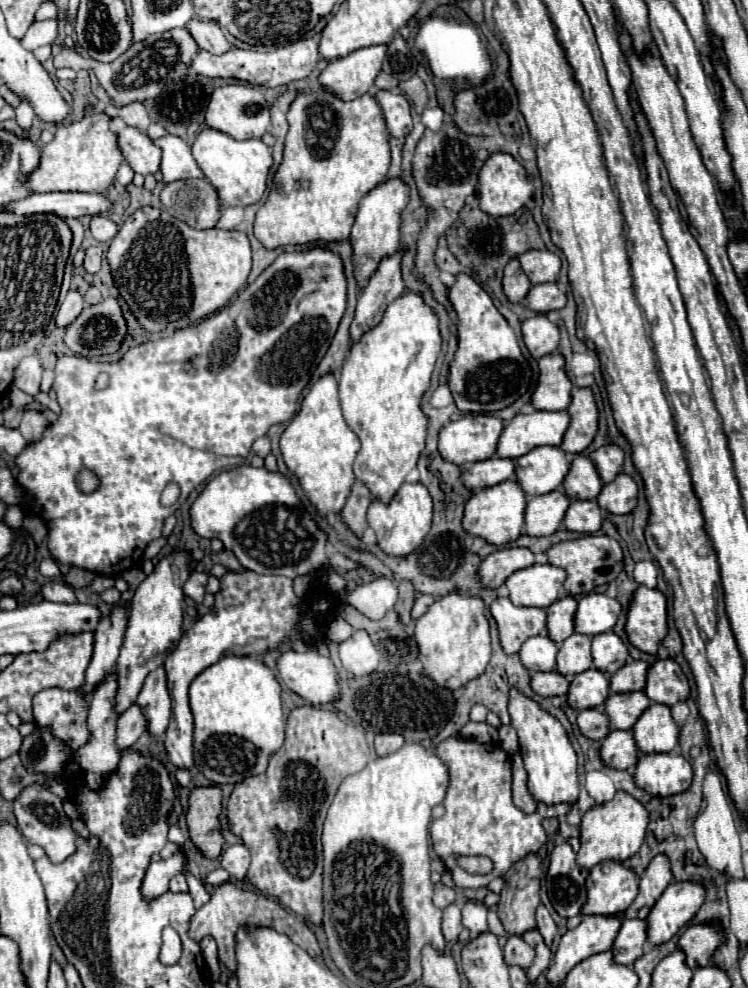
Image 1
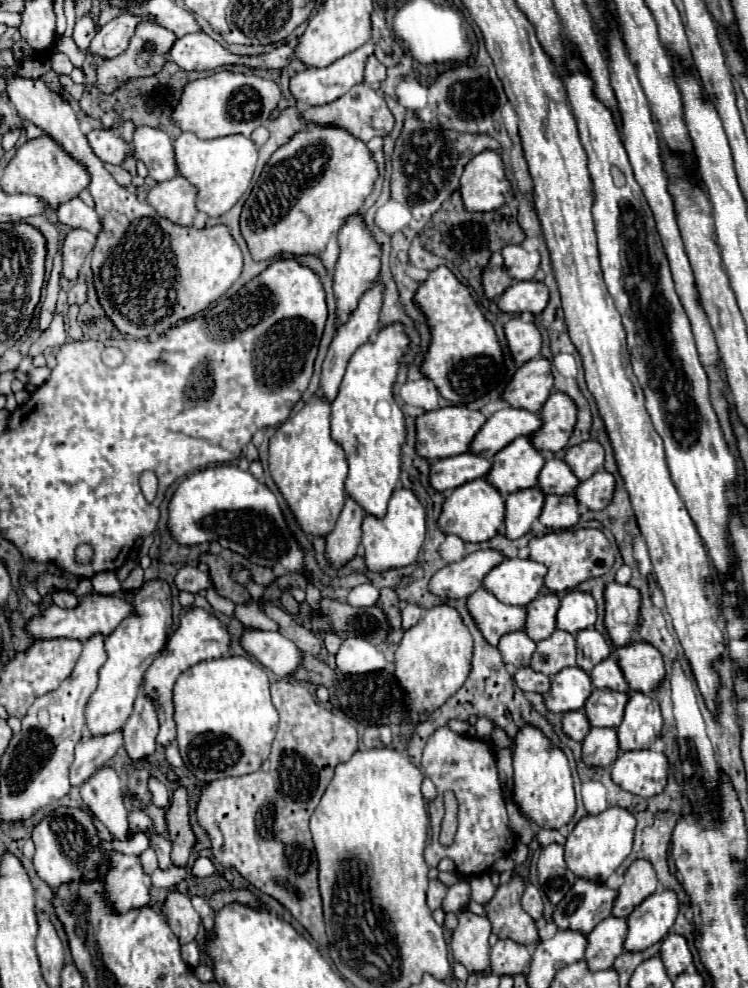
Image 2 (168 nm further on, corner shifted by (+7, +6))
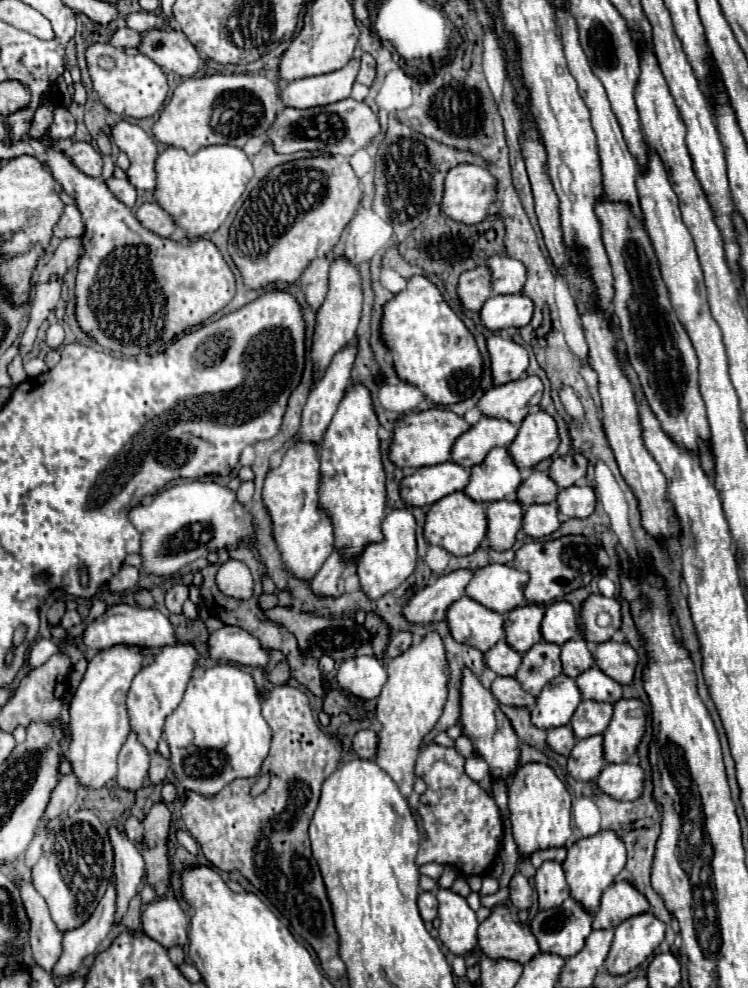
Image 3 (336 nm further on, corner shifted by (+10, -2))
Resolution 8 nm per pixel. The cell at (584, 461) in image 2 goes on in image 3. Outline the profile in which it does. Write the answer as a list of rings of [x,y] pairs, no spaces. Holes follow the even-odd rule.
[[[566,454],[560,456],[552,462],[550,466],[550,476],[558,484],[558,488],[570,488],[584,480],[588,470],[588,460],[582,454]]]

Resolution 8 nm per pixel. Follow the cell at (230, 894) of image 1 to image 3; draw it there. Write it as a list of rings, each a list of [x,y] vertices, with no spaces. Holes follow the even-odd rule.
[[[160,898],[146,906],[142,912],[142,930],[164,948],[188,944],[190,918],[180,908],[176,898]]]

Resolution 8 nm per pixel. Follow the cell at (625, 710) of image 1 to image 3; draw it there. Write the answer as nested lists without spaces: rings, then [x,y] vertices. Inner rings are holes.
[[[582,700],[572,716],[572,730],[576,740],[602,734],[608,728],[608,722],[612,720],[612,710],[614,706],[608,702]]]

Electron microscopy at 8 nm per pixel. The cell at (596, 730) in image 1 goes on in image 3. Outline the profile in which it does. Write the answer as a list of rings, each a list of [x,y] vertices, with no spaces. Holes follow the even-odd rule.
[[[558,726],[558,728],[550,728],[548,730],[548,738],[546,738],[548,746],[558,752],[558,754],[564,754],[568,756],[576,744],[576,736],[572,732],[570,726]]]

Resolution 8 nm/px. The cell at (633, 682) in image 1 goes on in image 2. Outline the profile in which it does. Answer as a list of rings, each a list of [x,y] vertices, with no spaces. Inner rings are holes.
[[[613,656],[599,662],[589,672],[589,678],[591,678],[595,688],[609,688],[609,690],[617,690],[617,692],[629,692],[627,680],[623,678],[623,672],[619,670],[619,664],[615,662]]]

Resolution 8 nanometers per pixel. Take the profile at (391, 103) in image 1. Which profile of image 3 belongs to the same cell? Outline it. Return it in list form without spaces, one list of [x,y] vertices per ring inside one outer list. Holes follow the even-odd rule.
[[[346,98],[328,106],[308,108],[308,110],[284,108],[278,114],[274,126],[270,128],[268,140],[274,146],[274,150],[282,154],[308,150],[308,152],[350,158],[356,150],[368,146],[378,134],[380,134],[380,122],[378,116],[372,112],[372,108],[366,102]]]

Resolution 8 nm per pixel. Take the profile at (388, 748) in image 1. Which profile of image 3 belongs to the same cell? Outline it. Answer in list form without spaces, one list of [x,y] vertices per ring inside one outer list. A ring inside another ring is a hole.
[[[360,730],[354,736],[354,752],[360,758],[374,760],[376,752],[378,752],[378,734],[374,730]]]

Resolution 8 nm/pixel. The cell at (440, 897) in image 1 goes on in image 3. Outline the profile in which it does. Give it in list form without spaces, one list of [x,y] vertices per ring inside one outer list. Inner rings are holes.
[[[420,892],[418,894],[418,908],[426,922],[432,922],[438,916],[438,902],[434,892]]]

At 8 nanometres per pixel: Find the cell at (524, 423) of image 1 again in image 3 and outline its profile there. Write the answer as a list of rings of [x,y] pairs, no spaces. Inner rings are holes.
[[[484,416],[468,432],[464,432],[452,446],[452,460],[464,468],[478,466],[486,454],[496,446],[510,446],[518,434],[518,428],[500,418]]]

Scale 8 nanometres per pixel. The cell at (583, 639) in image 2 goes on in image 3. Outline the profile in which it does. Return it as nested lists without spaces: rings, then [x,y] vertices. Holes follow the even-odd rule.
[[[584,638],[568,640],[562,646],[562,672],[570,678],[578,678],[582,672],[590,670],[594,666],[594,656],[588,648],[588,642]]]

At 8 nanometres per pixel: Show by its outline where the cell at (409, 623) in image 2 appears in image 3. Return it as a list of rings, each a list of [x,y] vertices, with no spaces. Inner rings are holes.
[[[394,630],[392,636],[390,636],[390,644],[386,648],[386,656],[394,658],[400,652],[408,650],[410,644],[412,644],[412,632],[408,632],[408,630]]]

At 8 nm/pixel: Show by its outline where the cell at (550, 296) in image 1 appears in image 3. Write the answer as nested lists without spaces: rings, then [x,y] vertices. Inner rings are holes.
[[[498,294],[486,300],[480,310],[482,324],[496,332],[510,326],[522,328],[532,320],[534,302],[524,294]]]

